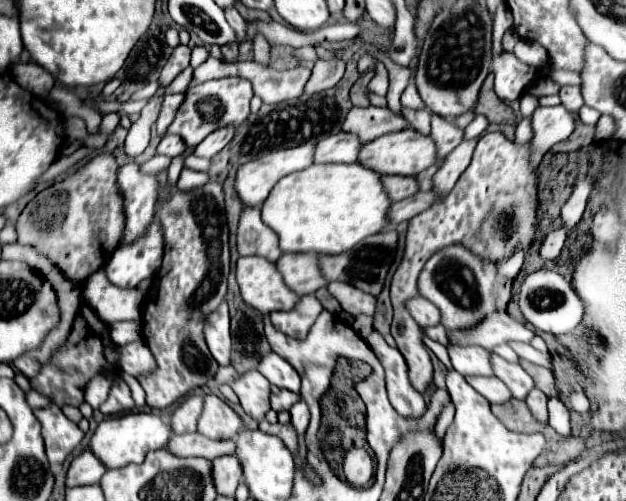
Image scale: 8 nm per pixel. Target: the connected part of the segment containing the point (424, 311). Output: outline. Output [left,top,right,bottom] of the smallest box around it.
[404,296,440,326]

